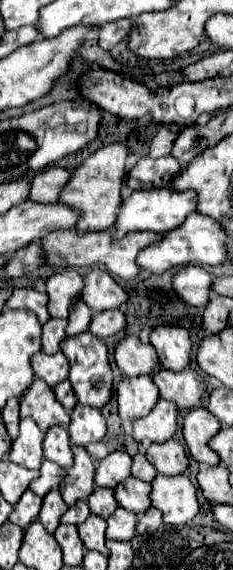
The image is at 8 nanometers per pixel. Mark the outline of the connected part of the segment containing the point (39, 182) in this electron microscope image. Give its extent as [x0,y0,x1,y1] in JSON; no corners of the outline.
[32,168,70,202]

